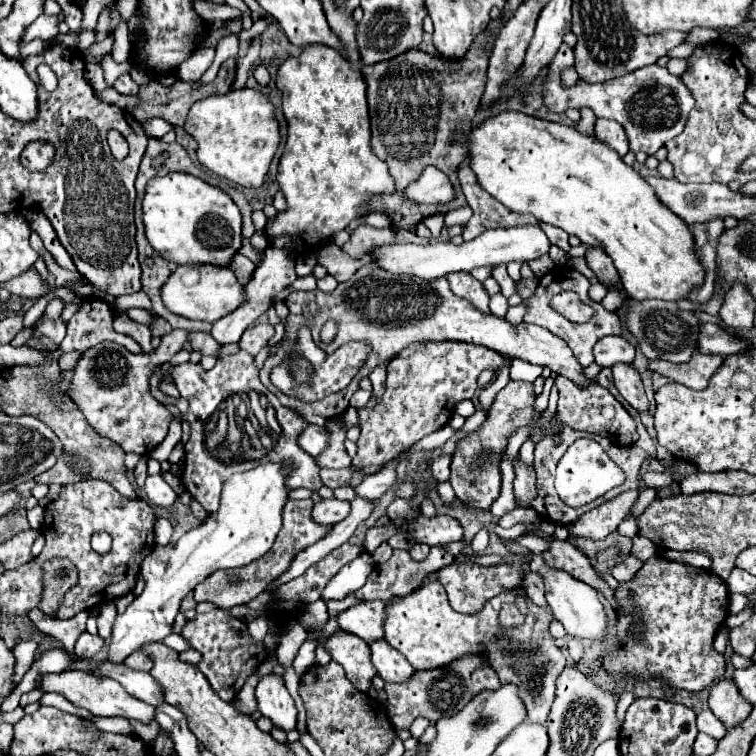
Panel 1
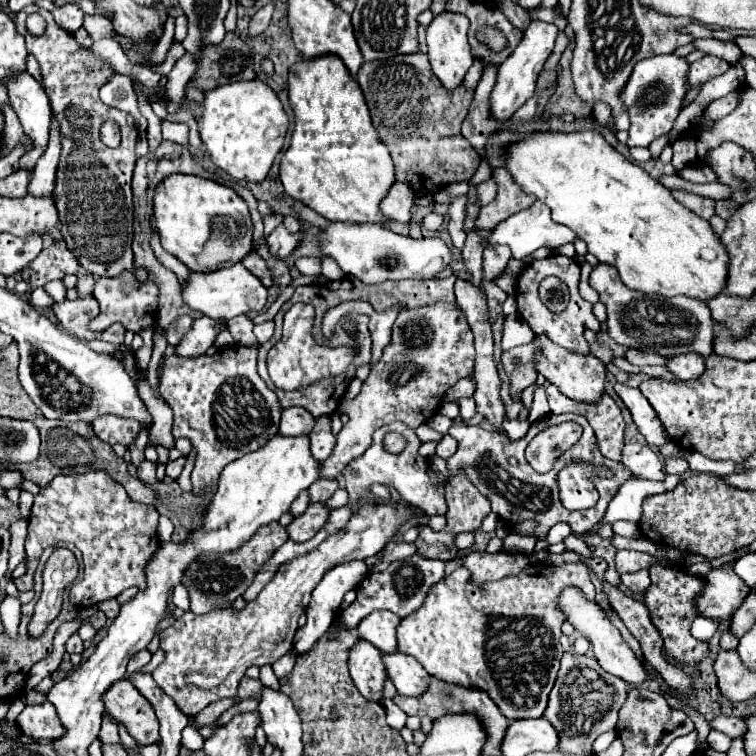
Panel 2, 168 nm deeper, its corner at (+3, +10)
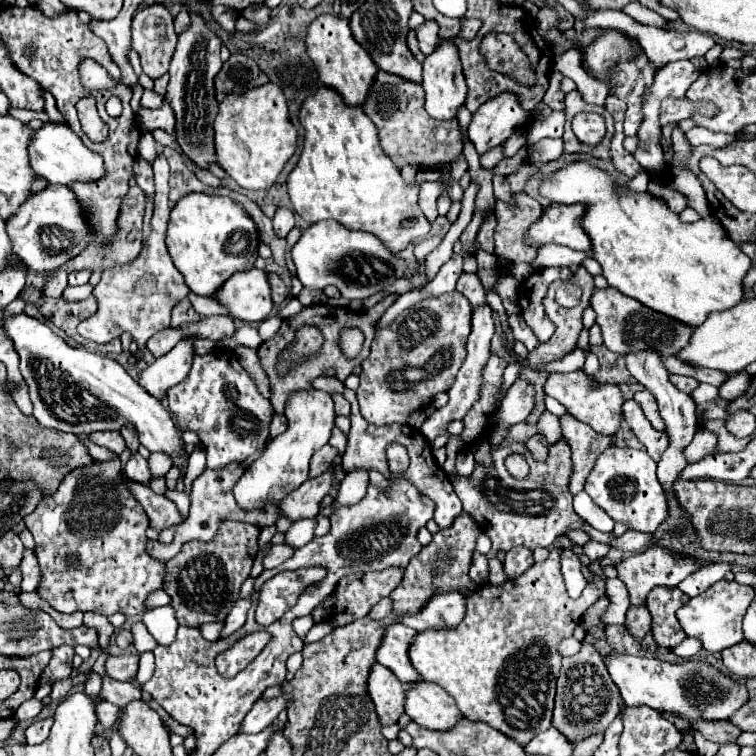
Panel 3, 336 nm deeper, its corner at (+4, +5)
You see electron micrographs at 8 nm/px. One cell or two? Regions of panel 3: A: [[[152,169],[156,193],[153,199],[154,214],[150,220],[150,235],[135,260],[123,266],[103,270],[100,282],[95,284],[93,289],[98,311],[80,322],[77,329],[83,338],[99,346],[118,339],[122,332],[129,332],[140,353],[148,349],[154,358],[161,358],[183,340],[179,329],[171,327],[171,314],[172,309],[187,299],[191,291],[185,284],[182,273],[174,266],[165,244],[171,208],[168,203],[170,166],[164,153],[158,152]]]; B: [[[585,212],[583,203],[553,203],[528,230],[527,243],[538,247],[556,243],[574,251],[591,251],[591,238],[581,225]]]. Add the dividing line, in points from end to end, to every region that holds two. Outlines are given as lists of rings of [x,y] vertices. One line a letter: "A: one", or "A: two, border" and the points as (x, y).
A: two, border (170, 327), (165, 327), (156, 332), (145, 343), (146, 348)
B: one

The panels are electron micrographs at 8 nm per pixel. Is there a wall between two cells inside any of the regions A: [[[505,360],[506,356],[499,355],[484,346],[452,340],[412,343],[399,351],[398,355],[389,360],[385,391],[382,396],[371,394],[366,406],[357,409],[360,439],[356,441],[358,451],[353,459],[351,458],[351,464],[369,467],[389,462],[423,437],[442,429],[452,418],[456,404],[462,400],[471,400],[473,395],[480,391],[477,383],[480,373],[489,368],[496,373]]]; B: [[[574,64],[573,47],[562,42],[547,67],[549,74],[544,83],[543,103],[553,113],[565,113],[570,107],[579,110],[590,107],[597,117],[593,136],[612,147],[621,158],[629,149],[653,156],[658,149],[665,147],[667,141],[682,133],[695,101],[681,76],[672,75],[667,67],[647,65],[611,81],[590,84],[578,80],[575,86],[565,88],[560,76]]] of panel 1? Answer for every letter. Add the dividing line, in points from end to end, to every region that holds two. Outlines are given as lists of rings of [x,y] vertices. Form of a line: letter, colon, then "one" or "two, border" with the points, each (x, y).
A: one
B: two, border (597, 118), (614, 119), (622, 127), (629, 148)

